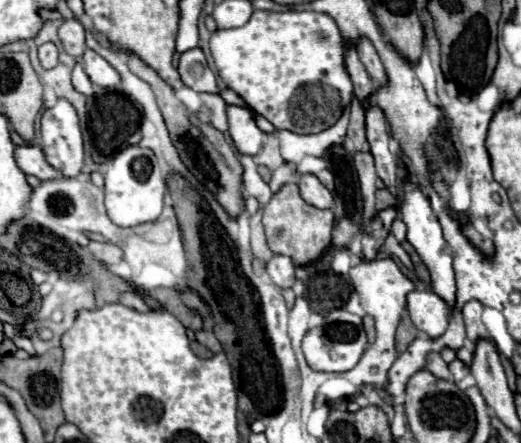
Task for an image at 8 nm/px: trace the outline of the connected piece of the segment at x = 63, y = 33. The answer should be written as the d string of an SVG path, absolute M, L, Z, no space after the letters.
M66 19L64 25L58 31L60 41L64 45L64 51L72 57L82 57L84 49L86 49L86 33L84 27L80 25L80 21L76 19Z

